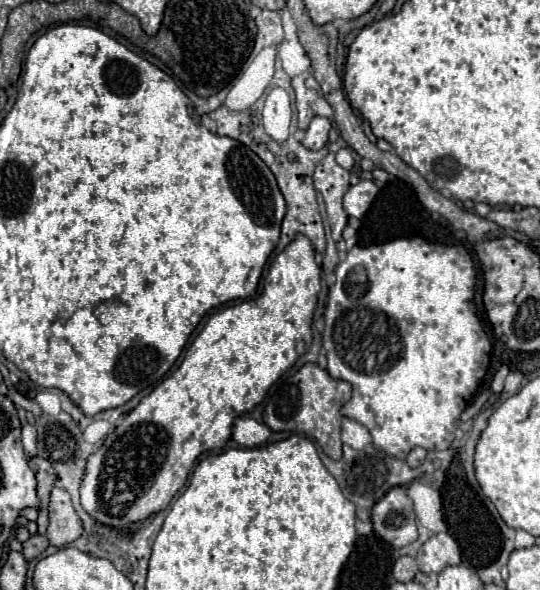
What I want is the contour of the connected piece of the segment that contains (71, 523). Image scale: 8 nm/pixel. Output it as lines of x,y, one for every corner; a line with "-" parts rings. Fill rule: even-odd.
56,486
50,494
50,524
48,524
46,538
50,540
52,546
62,548
78,540
82,532
84,526
70,502
70,494
60,486

